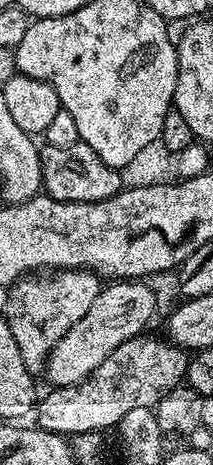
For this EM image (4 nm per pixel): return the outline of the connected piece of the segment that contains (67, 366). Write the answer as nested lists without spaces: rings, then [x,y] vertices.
[[[114,281],[103,286],[102,291],[92,301],[92,309],[56,341],[44,364],[44,376],[51,388],[76,387],[83,383],[92,372],[124,341],[143,334],[158,307],[158,299],[146,281]]]

